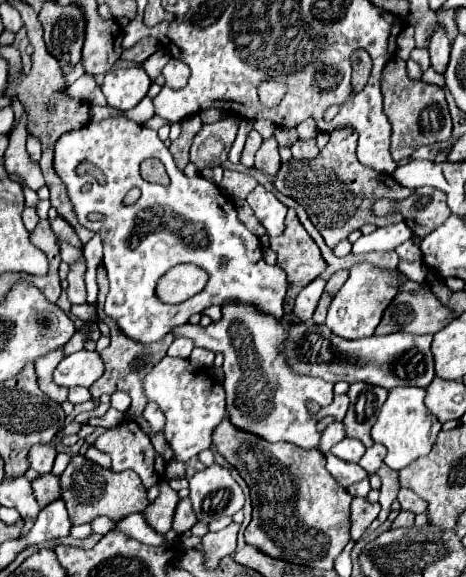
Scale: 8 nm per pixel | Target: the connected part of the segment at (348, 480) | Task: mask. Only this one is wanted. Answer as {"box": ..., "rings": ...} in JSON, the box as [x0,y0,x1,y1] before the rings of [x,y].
{"box":[325,455,367,487],"rings":[[[325,455],[325,457],[327,457],[327,469],[343,487],[349,487],[367,477],[367,473],[357,463],[345,463],[335,455]]]}

